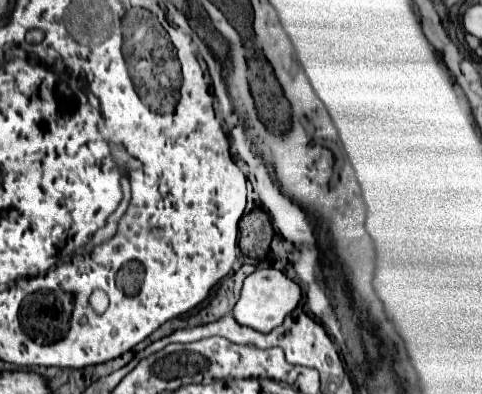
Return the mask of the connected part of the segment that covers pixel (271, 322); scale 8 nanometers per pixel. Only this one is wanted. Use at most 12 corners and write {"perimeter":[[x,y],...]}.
{"perimeter":[[257,269],[245,279],[233,315],[269,333],[301,301],[283,271]]}

